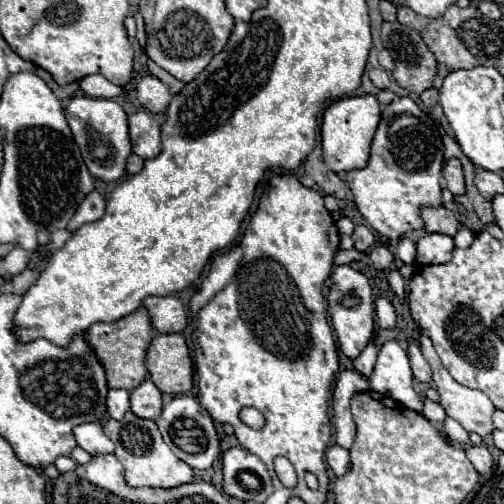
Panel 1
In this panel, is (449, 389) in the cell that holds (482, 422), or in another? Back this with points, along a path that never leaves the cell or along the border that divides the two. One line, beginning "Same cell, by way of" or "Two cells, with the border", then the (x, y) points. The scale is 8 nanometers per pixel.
Same cell, by way of (470, 402)

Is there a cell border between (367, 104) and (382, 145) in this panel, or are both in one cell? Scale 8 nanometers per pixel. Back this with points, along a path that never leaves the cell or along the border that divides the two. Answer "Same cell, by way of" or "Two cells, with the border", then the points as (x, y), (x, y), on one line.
Two cells, with the border (343, 175), (348, 171), (363, 169), (368, 164), (371, 144), (381, 121), (382, 107)

